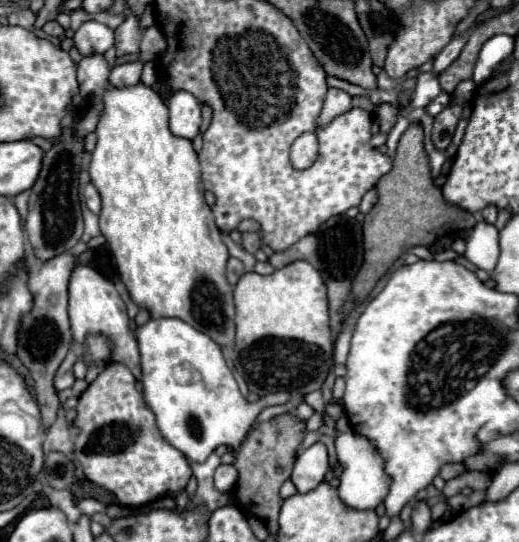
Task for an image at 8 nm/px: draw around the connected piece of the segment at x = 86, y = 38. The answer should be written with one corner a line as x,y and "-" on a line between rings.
84,22
76,34
74,34
74,44
76,48
84,54
90,56
92,52
100,52
104,54
112,44
114,44
114,32
100,22

